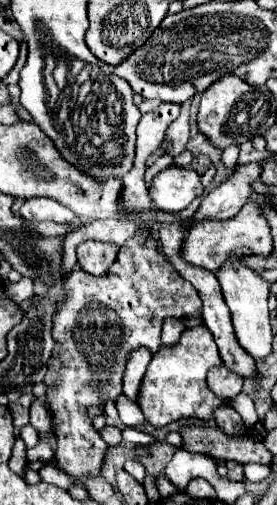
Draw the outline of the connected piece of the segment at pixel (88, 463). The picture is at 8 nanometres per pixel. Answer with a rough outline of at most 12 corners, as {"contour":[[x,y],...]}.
{"contour":[[141,230],[101,278],[73,270],[45,402],[57,468],[101,476],[93,428],[131,352],[199,292]]}

